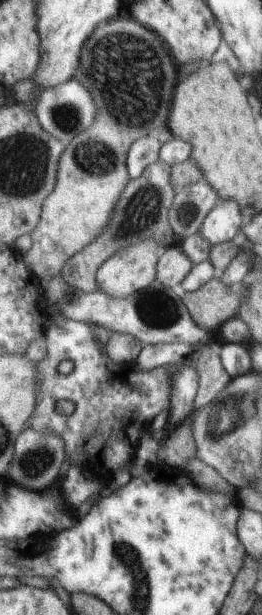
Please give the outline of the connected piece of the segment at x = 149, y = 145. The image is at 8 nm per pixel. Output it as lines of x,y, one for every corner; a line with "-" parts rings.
156,134
142,137
133,144
128,164
133,178
141,177
151,165
162,160
163,145

